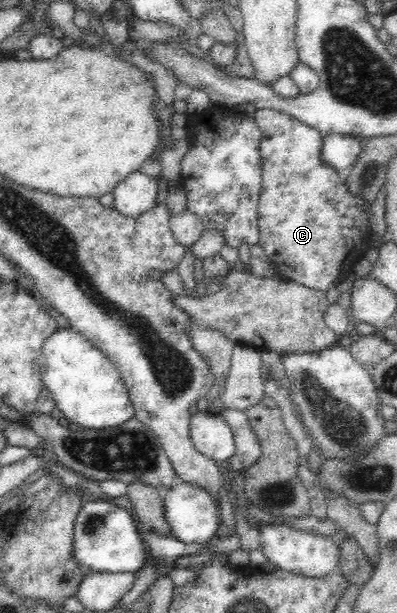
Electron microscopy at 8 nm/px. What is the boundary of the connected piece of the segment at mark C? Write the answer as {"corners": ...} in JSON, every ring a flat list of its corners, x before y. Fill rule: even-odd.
{"corners":[[256,109,253,118,262,132,262,189,257,205,259,244,276,265,278,276,316,289,324,296,331,287,348,276,352,263,364,256,366,247,371,247,373,238,368,210,364,208,364,200,360,200,360,196,348,192,346,182,338,178,338,172,328,164,322,164,320,149,323,134,316,128,272,109]]}

